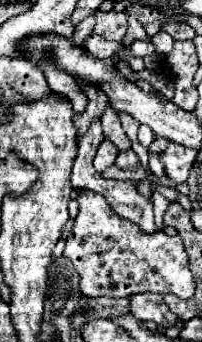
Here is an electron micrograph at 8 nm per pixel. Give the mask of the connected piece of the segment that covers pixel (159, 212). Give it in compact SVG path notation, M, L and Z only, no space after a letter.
M153 193L153 197L151 197L151 203L153 203L153 209L155 209L155 223L157 223L157 227L159 229L163 229L163 213L165 213L165 209L169 207L169 201L161 195L161 193Z

